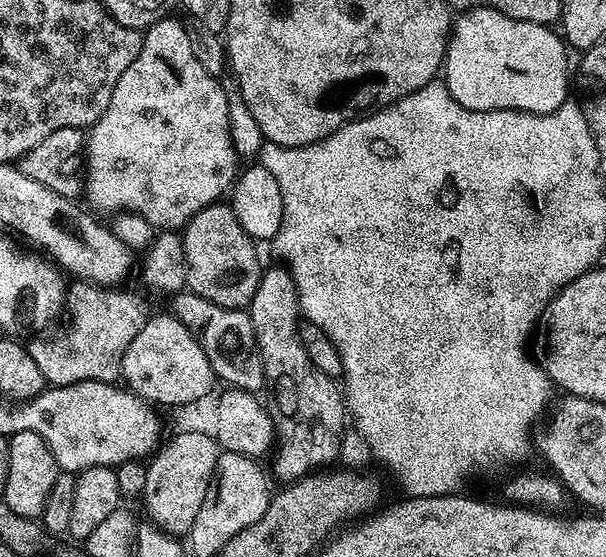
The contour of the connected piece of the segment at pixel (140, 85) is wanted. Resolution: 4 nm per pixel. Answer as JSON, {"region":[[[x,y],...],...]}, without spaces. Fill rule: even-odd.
{"region":[[[166,16],[158,23],[154,23],[153,25],[149,25],[147,29],[143,30],[142,40],[140,42],[140,50],[138,51],[138,55],[134,59],[134,63],[130,63],[130,67],[126,67],[126,71],[122,71],[122,79],[118,79],[118,83],[114,83],[114,95],[110,95],[110,103],[106,107],[106,111],[102,111],[102,115],[97,119],[95,125],[91,126],[90,132],[86,137],[86,157],[88,153],[88,170],[84,173],[84,179],[82,177],[82,193],[88,196],[88,201],[93,205],[91,208],[93,210],[96,209],[105,209],[108,212],[108,215],[116,215],[121,211],[127,211],[129,213],[140,213],[141,216],[145,217],[151,225],[156,226],[157,230],[160,231],[180,231],[183,230],[184,226],[188,224],[190,218],[194,215],[198,215],[198,211],[202,211],[206,207],[210,207],[211,205],[217,204],[221,200],[220,197],[229,192],[231,190],[237,176],[238,176],[238,158],[236,156],[236,152],[234,151],[234,147],[232,146],[232,140],[230,139],[230,123],[228,122],[228,100],[226,99],[226,95],[222,91],[222,87],[220,86],[219,80],[215,76],[206,73],[206,70],[200,63],[198,63],[198,58],[194,55],[194,45],[192,43],[192,35],[191,32],[186,28],[183,29],[182,26],[179,25],[178,22],[172,21],[173,18],[171,16]]]}

